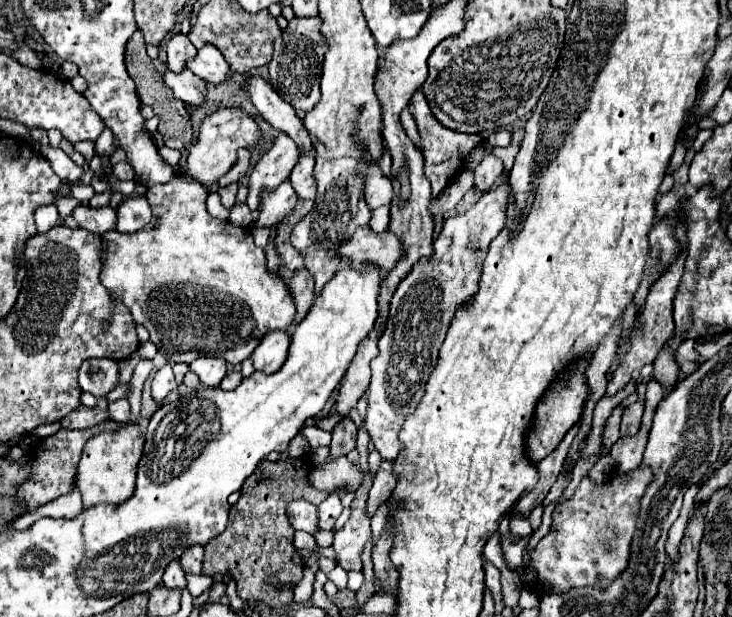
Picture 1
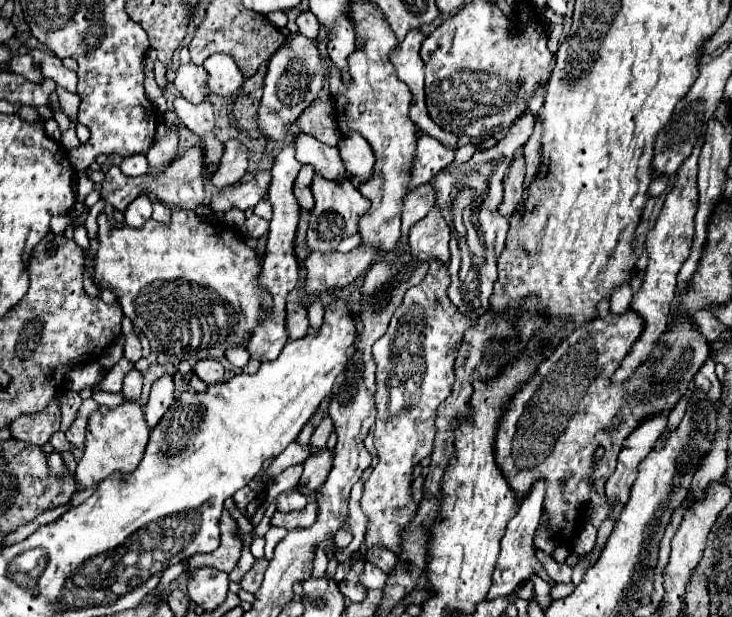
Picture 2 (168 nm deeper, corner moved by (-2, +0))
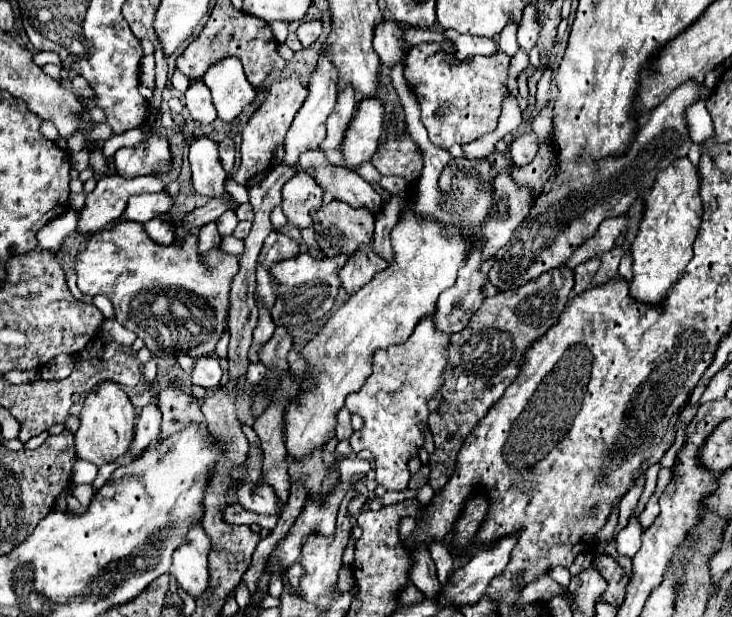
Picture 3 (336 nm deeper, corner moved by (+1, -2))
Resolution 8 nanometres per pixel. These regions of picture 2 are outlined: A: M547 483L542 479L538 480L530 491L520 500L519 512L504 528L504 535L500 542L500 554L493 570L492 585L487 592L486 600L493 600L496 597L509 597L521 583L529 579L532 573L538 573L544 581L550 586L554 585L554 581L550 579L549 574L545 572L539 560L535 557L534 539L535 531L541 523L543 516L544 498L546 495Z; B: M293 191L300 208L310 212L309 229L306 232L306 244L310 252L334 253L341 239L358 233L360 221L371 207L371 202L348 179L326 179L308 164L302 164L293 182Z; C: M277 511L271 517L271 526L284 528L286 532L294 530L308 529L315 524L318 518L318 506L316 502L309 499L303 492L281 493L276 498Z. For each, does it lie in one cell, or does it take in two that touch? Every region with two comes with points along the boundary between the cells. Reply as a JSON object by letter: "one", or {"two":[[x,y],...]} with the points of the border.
{"A":"one","B":{"two":[[316,173],[311,179],[310,184],[310,191],[313,196],[313,205],[310,212]]},"C":{"two":[[309,499],[302,510],[291,512],[277,511]]}}

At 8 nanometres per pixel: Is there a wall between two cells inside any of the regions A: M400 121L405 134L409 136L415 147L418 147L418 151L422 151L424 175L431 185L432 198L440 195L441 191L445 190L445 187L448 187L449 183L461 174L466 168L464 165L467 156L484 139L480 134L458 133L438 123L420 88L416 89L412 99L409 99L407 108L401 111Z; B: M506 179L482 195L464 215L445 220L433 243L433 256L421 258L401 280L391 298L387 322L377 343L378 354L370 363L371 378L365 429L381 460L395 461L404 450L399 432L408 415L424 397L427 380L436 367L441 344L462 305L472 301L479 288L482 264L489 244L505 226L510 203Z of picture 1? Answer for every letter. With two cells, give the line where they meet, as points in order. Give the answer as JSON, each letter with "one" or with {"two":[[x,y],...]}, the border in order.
{"A":{"two":[[407,108],[416,123],[422,150]]},"B":"one"}

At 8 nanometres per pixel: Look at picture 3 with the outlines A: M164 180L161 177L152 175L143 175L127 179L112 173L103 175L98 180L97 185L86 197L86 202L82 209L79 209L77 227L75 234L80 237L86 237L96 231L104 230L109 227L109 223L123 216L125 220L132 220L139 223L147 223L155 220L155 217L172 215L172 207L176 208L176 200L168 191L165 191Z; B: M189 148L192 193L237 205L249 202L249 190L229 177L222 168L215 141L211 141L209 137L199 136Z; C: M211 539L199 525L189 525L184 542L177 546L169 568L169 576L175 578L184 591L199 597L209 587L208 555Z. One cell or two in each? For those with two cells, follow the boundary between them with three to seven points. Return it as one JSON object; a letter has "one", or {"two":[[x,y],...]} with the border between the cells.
{"A":{"two":[[163,190],[133,195],[127,201],[123,215]]},"B":{"two":[[228,175],[223,182],[223,187],[234,202]]},"C":"one"}

